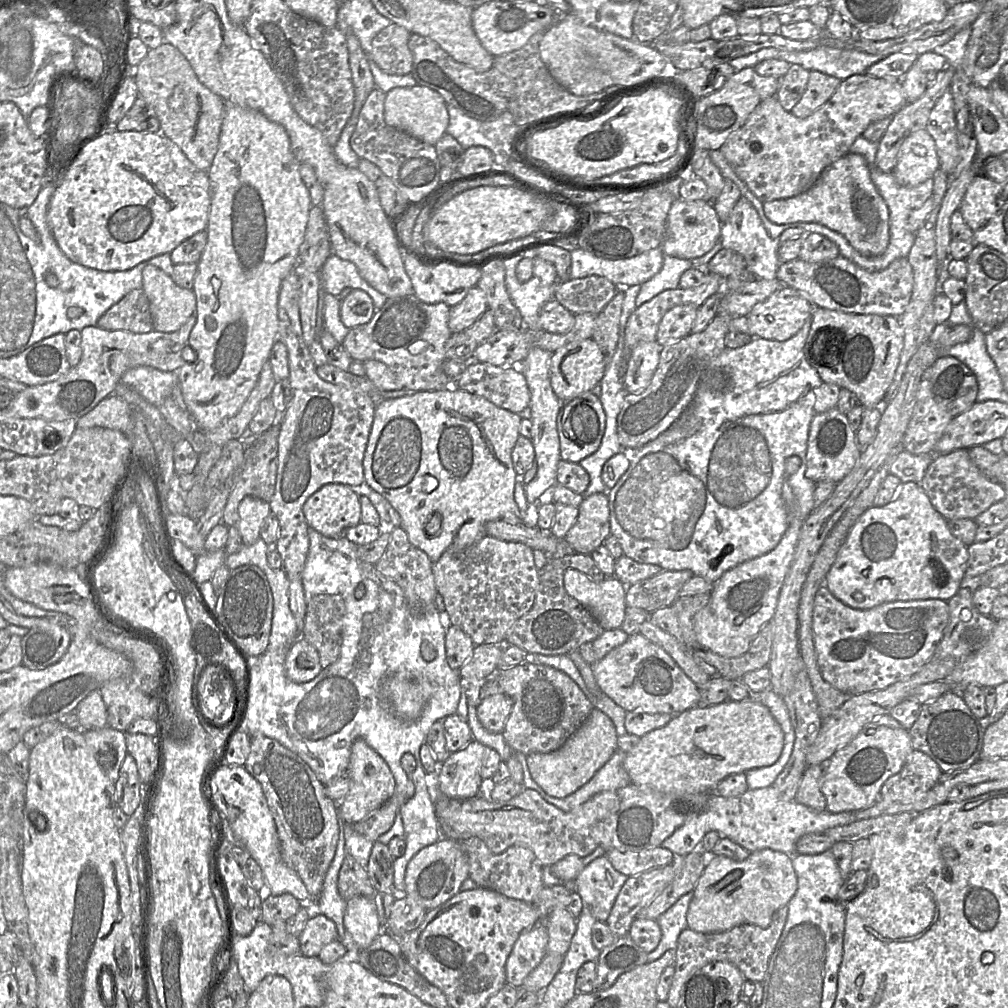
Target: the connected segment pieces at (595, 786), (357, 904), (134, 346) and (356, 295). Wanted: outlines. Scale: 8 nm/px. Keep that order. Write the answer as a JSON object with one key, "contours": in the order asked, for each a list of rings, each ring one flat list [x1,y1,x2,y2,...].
{"contours":[[[617,749,605,765,585,785,565,798,555,798,546,794,533,781,528,770,525,755,521,753,515,754,523,771,523,787,538,792,546,802,564,812,572,811,596,794,624,788,631,783,629,775,623,768,626,753]],[[358,896,348,900,344,914,344,926,360,949,371,945,383,932,376,906,372,898]],[[196,311,175,332,153,330,132,333,124,330,106,330,88,326,81,330,82,357,80,362,57,380,38,386,28,386,14,396,6,410,10,416,41,418,49,421,78,419,91,411,101,400,113,394,123,374,134,367,150,366,165,372,174,372,186,362,182,350,188,345,189,335,196,324]],[[353,289,341,300,340,318,349,329,368,323,376,311,371,297,360,289]]]}

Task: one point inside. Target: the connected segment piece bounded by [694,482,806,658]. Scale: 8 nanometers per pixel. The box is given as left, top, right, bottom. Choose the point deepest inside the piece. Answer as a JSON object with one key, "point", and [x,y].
{"point":[744,599]}

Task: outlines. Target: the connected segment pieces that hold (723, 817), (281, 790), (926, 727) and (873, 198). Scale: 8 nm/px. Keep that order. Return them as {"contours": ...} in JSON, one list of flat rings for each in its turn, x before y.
{"contours":[[[774,787,747,790,737,797,722,797,710,793,707,807,691,816,682,826,662,842,661,846,670,850,677,858,682,858,699,849,704,836,716,831,721,838,728,838,745,848,749,853,770,849,789,856,796,855,796,843,804,835,822,834,836,826,844,826,856,821,855,812,831,813,816,811,795,800,785,801]],[[252,735,251,751,244,767,262,786,276,824,283,861,299,875,311,897,310,904,315,904,321,894,325,875,334,859,340,836,337,803,326,795,325,785,318,780,308,764,275,739]],[[949,691,921,705,920,714,908,729,912,747,930,756,943,772,964,769,980,759,984,729,958,691]],[[847,153,827,166,816,183,797,196,764,202,765,216,775,224,813,222,839,232,867,257,885,252,889,240,889,210,873,184,865,157]]]}

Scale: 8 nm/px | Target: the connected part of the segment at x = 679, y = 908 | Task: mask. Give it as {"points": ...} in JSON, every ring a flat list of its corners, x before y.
{"points":[[688,892,656,919,662,936,657,948,648,954,648,963,659,959,668,950,676,950,681,932,688,928,687,913,692,898,693,892]]}

